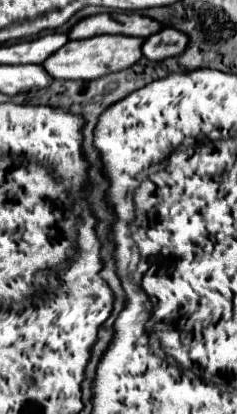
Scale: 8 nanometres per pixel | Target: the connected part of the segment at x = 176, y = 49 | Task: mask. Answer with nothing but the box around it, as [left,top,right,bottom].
[143,28,189,60]

